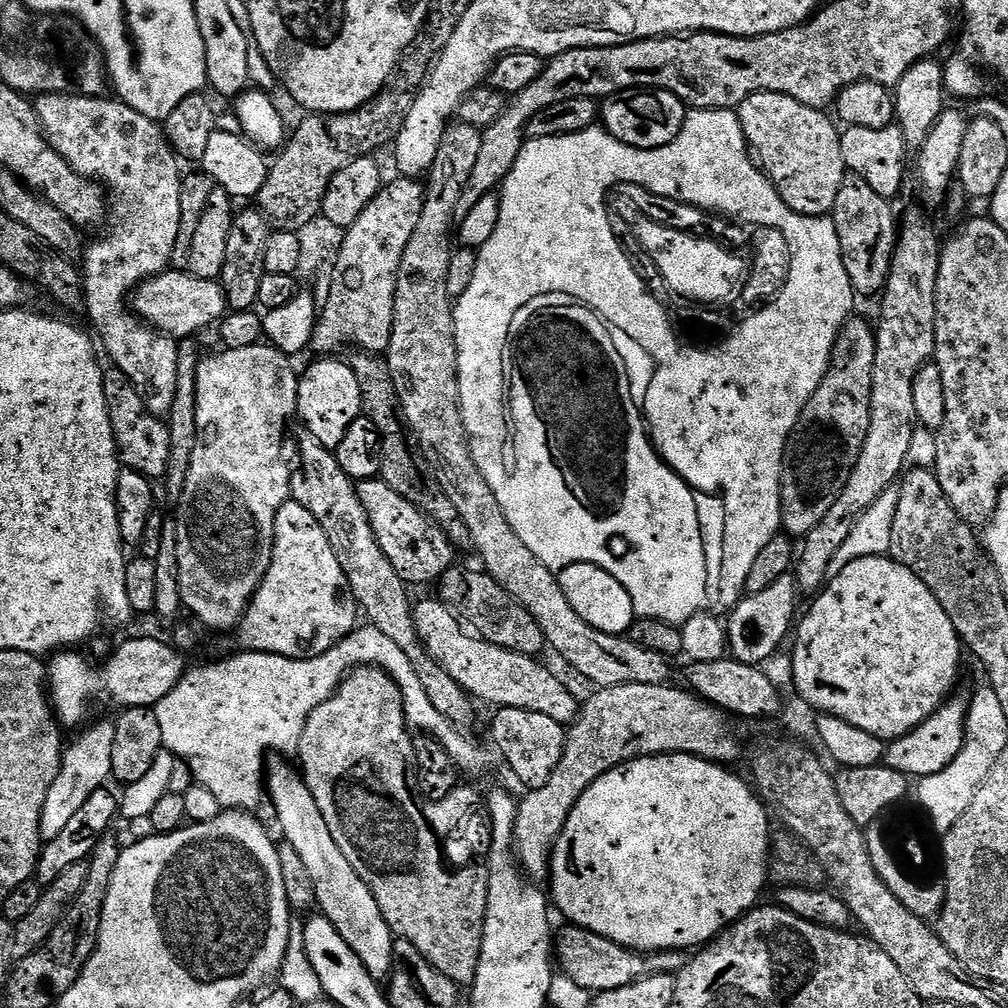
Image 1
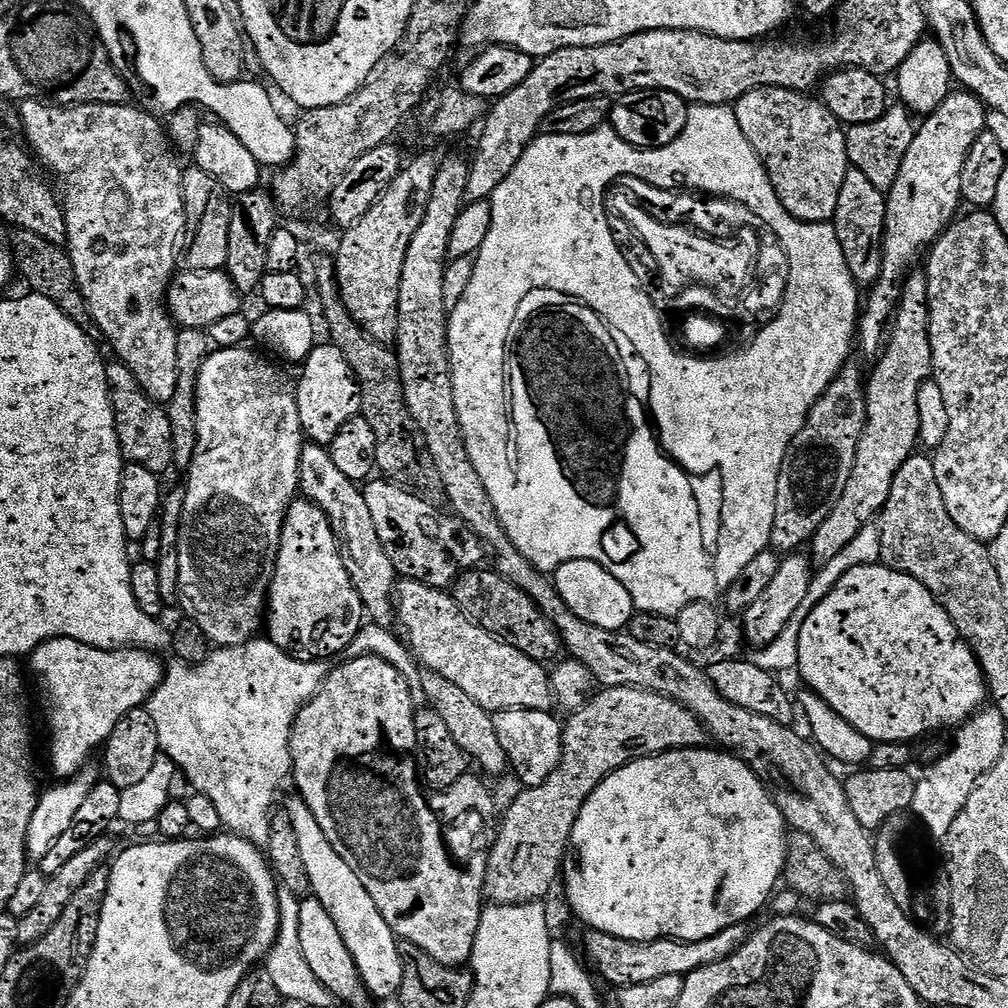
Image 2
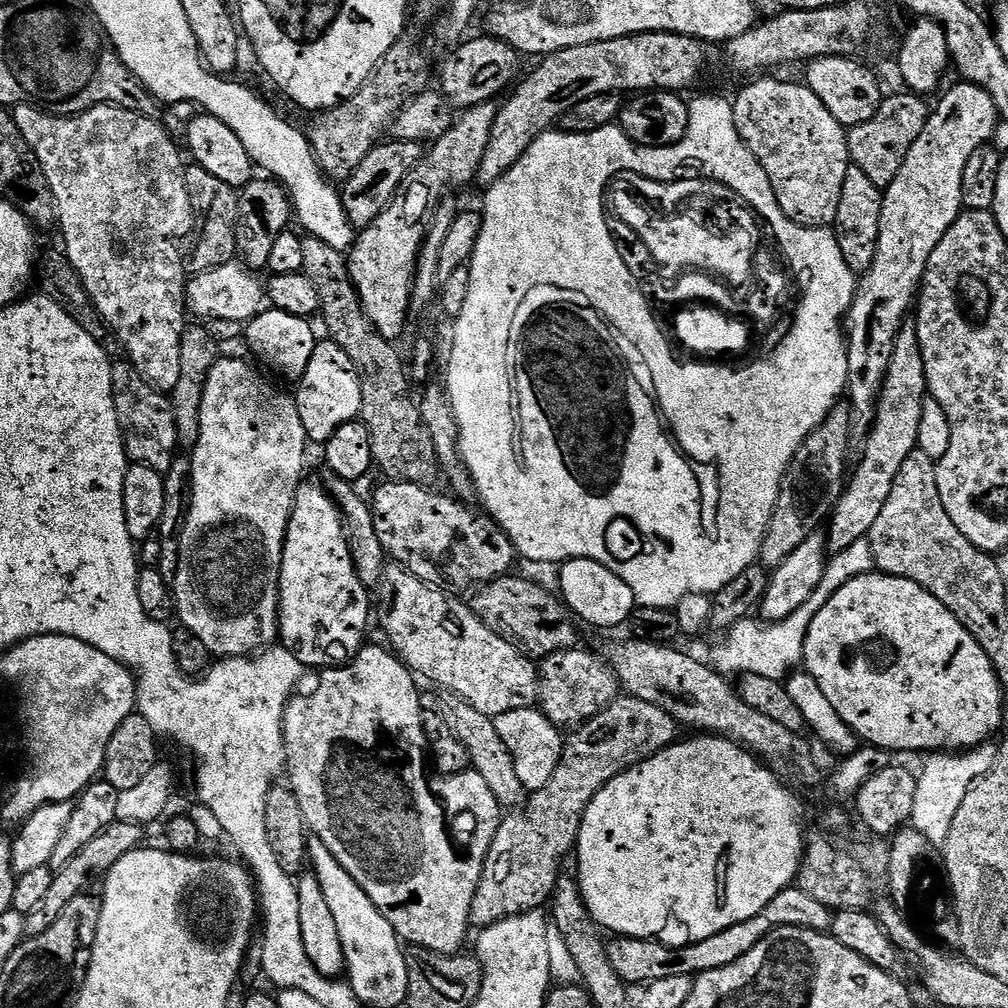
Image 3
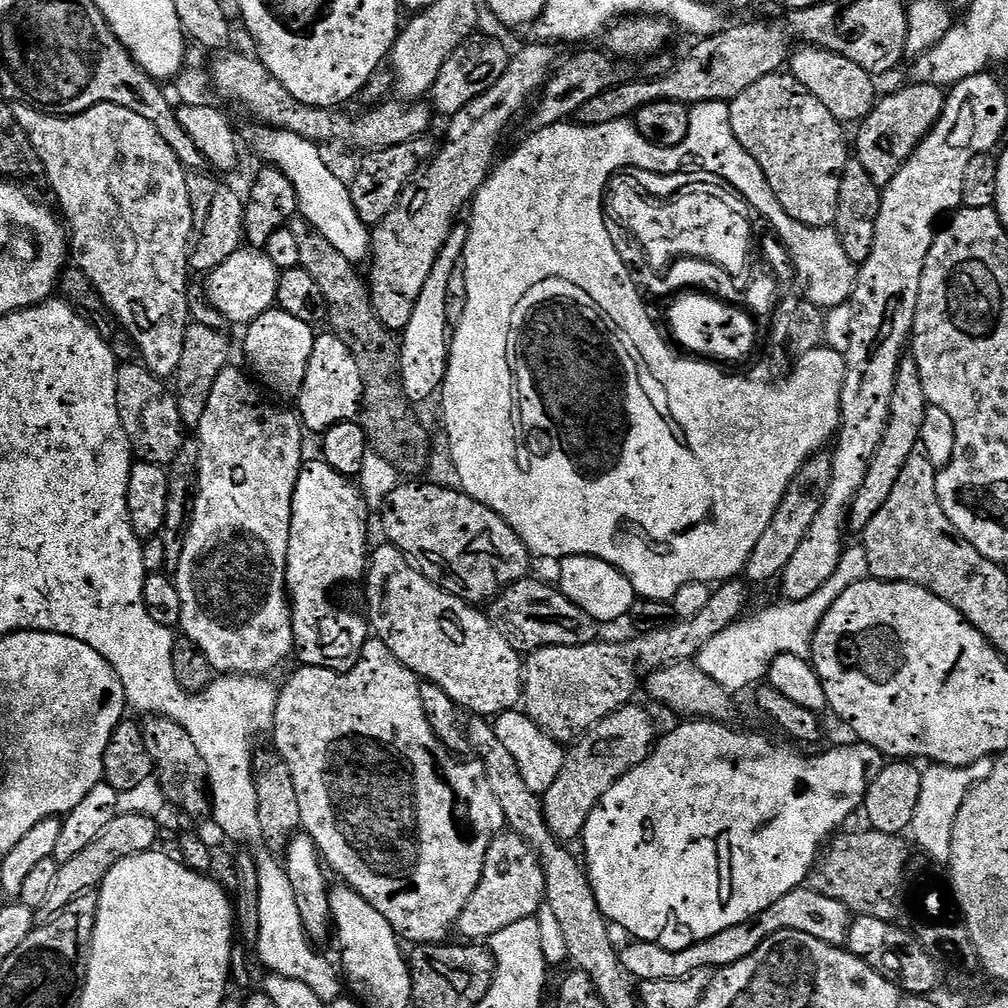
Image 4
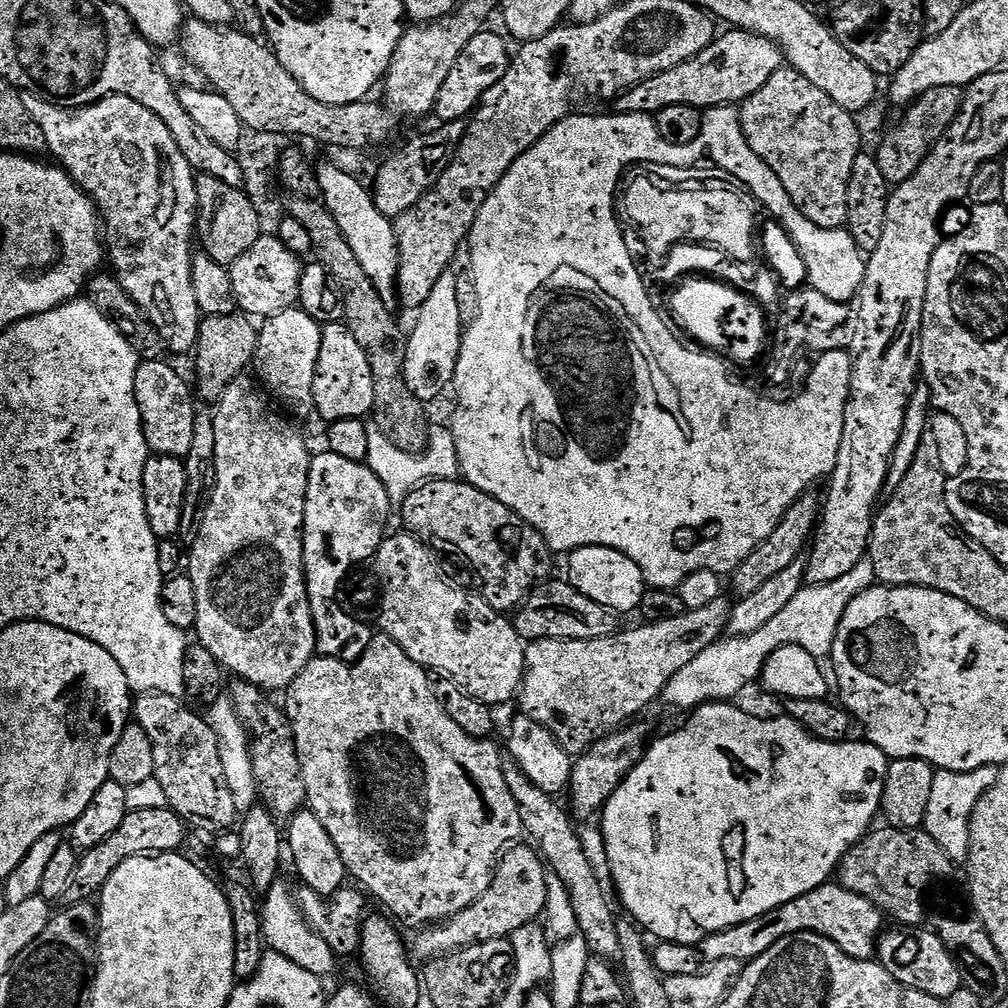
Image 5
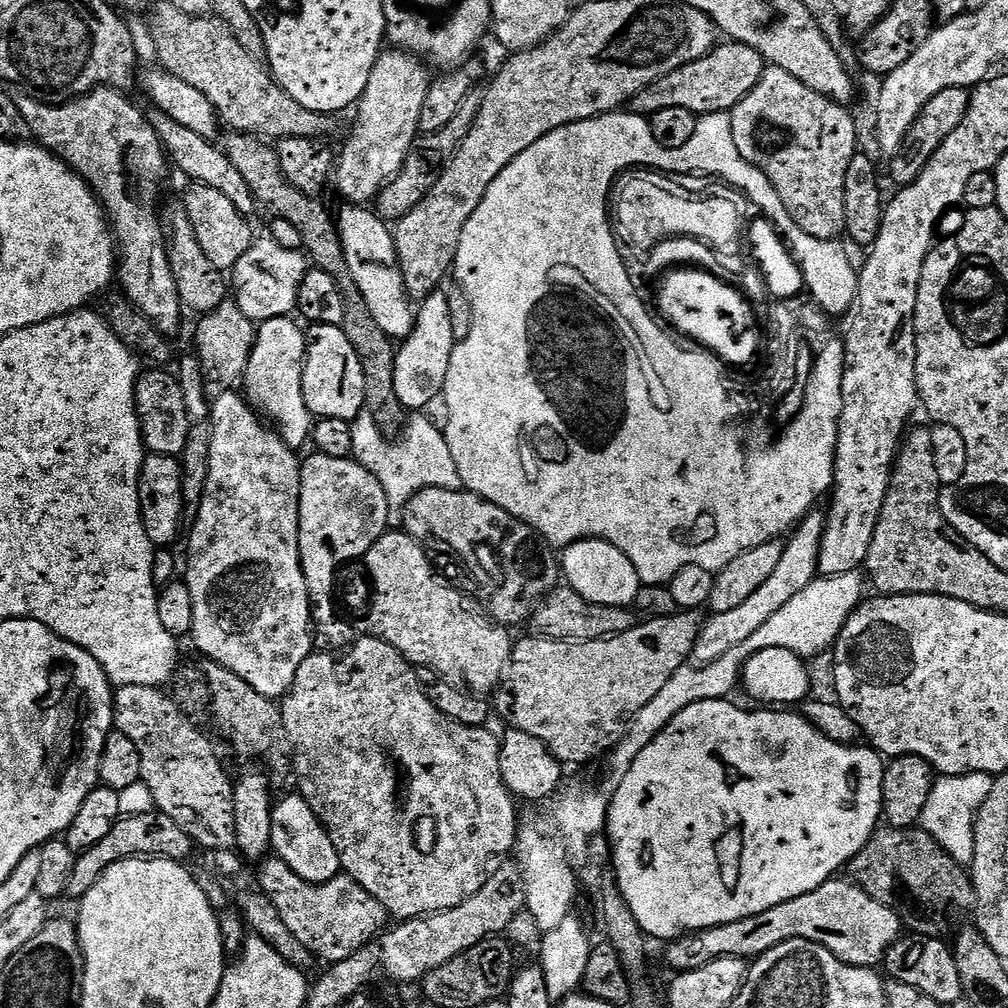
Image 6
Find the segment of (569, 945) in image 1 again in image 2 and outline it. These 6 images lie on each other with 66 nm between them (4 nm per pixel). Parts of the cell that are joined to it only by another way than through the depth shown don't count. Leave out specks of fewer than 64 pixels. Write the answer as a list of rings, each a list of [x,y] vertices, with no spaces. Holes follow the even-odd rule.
[[[747,923],[735,924],[710,938],[702,938],[698,942],[686,942],[671,938],[651,940],[650,942],[634,942],[626,938],[614,938],[605,932],[590,930],[586,932],[587,935],[584,938],[582,956],[590,965],[591,971],[600,980],[602,978],[606,983],[613,984],[613,989],[642,986],[655,982],[657,978],[689,976],[701,966],[710,966],[722,962],[730,954],[734,954],[737,948],[743,946],[750,935],[750,928],[748,927]]]

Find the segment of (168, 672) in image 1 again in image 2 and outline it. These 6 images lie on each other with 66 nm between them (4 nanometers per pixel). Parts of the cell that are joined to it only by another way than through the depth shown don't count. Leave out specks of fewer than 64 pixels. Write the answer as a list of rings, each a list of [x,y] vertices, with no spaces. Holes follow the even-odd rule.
[[[70,638],[47,640],[39,644],[30,654],[32,668],[44,687],[44,696],[48,699],[48,732],[56,739],[56,756],[50,764],[60,764],[60,778],[74,776],[85,768],[92,760],[92,751],[103,749],[108,743],[110,734],[122,718],[135,708],[145,707],[151,701],[156,689],[165,683],[164,668],[156,656],[143,647],[113,647],[109,650],[104,646],[83,644]]]

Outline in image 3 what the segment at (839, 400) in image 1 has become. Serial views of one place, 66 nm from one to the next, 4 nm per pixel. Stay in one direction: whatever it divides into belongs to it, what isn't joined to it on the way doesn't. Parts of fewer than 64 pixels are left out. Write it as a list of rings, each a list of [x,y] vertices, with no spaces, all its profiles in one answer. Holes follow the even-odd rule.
[[[840,402],[820,423],[820,427],[812,429],[806,442],[802,442],[782,478],[776,512],[770,518],[768,532],[760,547],[759,563],[765,568],[775,570],[779,564],[786,562],[786,558],[790,558],[790,554],[794,554],[794,550],[798,550],[798,546],[802,546],[802,542],[806,542],[806,538],[810,538],[810,534],[831,516],[832,508],[844,493],[849,471],[848,443],[851,440],[854,440],[852,410],[847,403]]]

